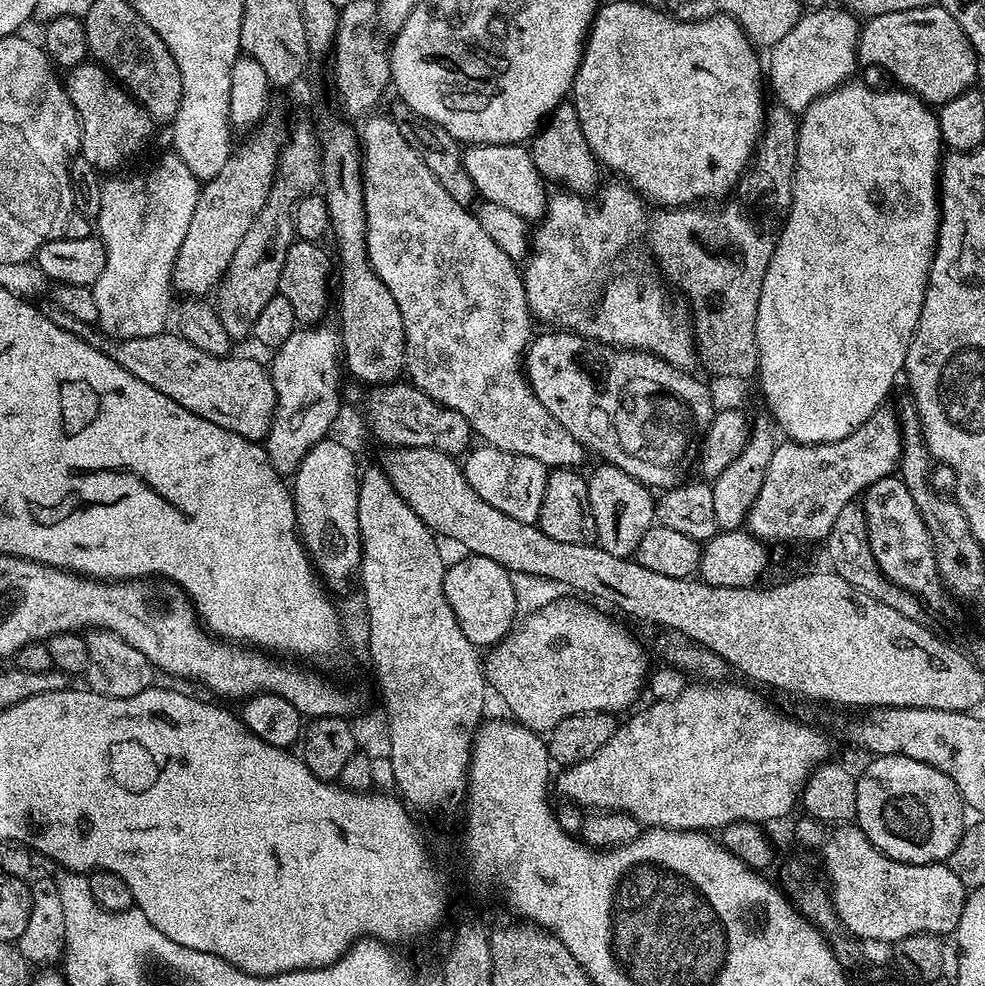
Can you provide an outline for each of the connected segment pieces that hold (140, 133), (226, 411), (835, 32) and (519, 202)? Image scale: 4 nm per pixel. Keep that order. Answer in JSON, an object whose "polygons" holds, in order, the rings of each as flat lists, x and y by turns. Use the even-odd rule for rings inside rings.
{"polygons":[[[85,62,79,64,78,67,71,69,67,73,66,76,66,87,68,90,68,97,70,98,70,102,76,108,76,113,78,114,78,118,80,119,80,152,82,153,82,158,86,162,90,162,93,166,93,169,97,173,100,174,112,174,115,168,120,168,123,166,124,163,127,162,131,156,136,156,139,154,140,151,144,148,144,143,147,142,148,139,152,136,152,127,154,127,154,121,151,116,148,115,147,110,137,102,134,97,130,93,128,93,121,85,117,84,115,80,112,79,112,75,107,72,105,68,101,68,99,64,95,62]],[[53,307,50,315,55,324,94,346,94,350,114,358,122,370,130,370,134,378,142,378,146,386,154,386,154,390,166,394,166,398,174,398,174,402,214,422,214,426,222,426,222,430,242,434,242,438,257,442,268,435,272,414,276,410,276,391,271,371,265,365,263,368,258,361,235,354,221,358,204,353,172,330,146,338,117,340,109,338,96,324,78,322,78,318,66,314,61,308]],[[825,6,811,9,801,15,794,29,769,49,769,60,766,60,766,76,770,78,769,87,773,88,777,98,775,100,781,107,793,114,802,114,813,101,825,93,845,83,856,64,858,65,860,40,860,22,852,13,839,6]],[[474,144,465,147,463,153,466,174,470,174,481,201,506,206,506,210,518,214,526,222,543,220,550,192,534,166,531,151,524,144]]]}

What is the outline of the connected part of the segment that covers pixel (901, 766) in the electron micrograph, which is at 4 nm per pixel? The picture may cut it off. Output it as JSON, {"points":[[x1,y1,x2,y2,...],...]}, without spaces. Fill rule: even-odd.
{"points":[[877,756,869,761,864,773,856,776,858,806,855,823,864,831,866,838,891,860,901,860,907,864,939,864,947,861,966,827,966,805,954,782,950,782,942,770,934,770,934,766,926,762,914,762,914,758]]}

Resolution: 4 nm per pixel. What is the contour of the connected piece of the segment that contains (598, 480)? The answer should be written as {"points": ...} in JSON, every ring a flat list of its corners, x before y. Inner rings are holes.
{"points":[[597,463,592,476,587,477,590,490,590,510,594,510,594,526,599,547,615,556,635,557,638,542,642,542,642,534,654,527,656,518,656,502,653,493,643,484,639,484,626,470,618,470,618,466]]}

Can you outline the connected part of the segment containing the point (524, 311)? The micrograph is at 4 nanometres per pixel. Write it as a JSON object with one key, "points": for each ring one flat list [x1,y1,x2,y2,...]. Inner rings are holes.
{"points":[[369,115,363,121,365,124,359,125,358,128,360,154,364,165,364,205,366,206,366,226,368,227,368,257,378,274,378,278,382,278,382,282,386,282,386,290,390,290,390,294,394,294,394,302,398,302,398,310,402,314,402,326,404,327,406,364,410,372,412,368,411,383,425,392,431,400,437,400,445,408,458,410,458,414,462,414,462,418,466,418,466,422,471,426,473,433,479,439,480,436,484,439,481,441,485,445,514,454,522,454,526,458,538,458,538,462,542,462,545,468,549,470,580,466,584,456,586,457,586,449,576,441,574,434,570,434,570,430,566,430,566,426,562,426,562,422,558,422,558,418,554,418,554,414,550,414,550,410,546,410,546,406,542,406,542,402,538,402,534,390,528,384,528,377,524,370,524,357,534,336,534,331,532,332,534,317,532,311,528,309,524,277,517,261,506,258,506,254,502,254,502,249,483,232,476,215,469,211,465,205,454,202,454,198,450,198,450,194,446,194,446,190,439,184,438,178,434,178,434,174,430,174,426,162,422,162,422,158,418,158,418,154,414,154,410,142,406,142,406,138,402,138,402,134,398,134,398,126,394,126,391,115,376,115]]}

